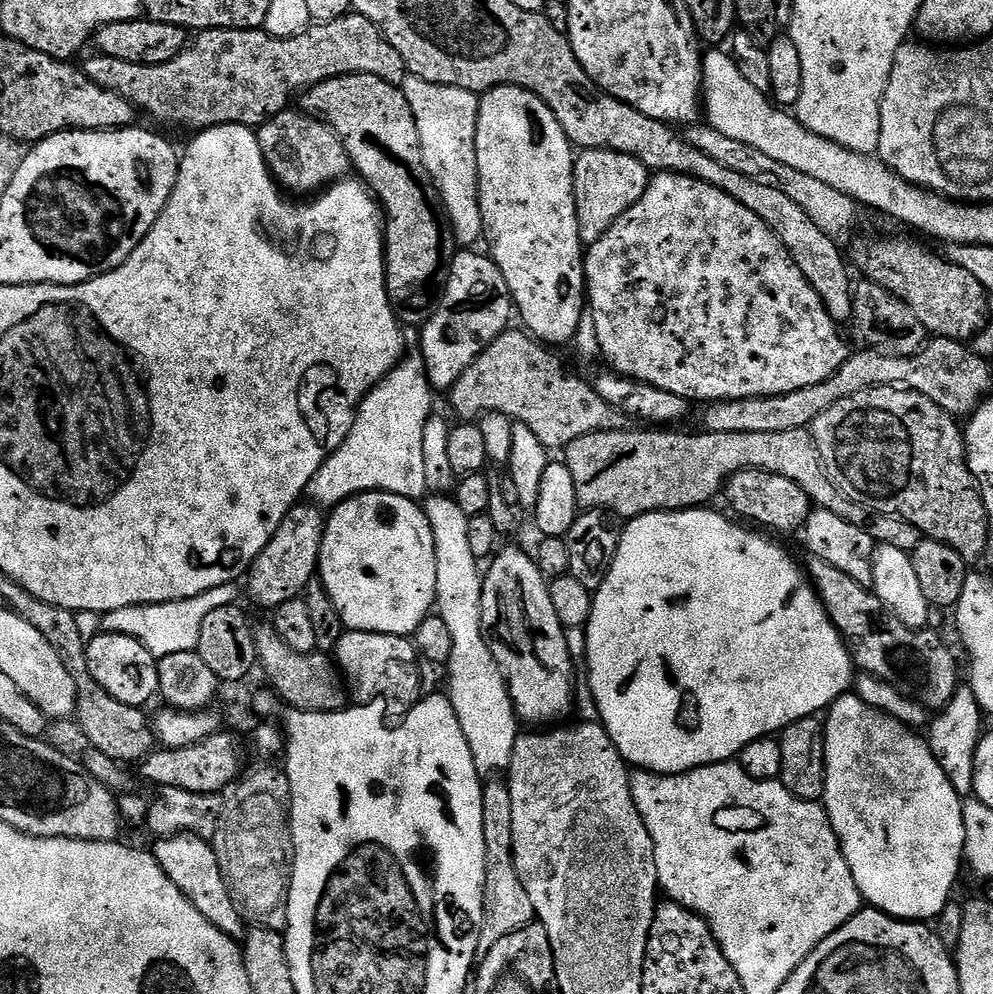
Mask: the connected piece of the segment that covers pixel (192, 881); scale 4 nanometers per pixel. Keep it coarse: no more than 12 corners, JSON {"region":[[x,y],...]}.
{"region":[[161,837],[153,856],[178,890],[222,934],[246,925],[211,843]]}

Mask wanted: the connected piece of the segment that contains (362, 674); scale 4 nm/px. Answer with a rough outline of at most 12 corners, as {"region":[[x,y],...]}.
{"region":[[348,630],[334,660],[351,699],[421,699],[407,636]]}

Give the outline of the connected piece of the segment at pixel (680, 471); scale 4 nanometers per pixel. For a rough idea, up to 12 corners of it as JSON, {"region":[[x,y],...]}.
{"region":[[807,428],[586,434],[563,449],[581,509],[708,506],[747,468],[911,554],[901,516],[851,500]]}

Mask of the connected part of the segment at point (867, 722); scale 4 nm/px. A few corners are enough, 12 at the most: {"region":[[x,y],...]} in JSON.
{"region":[[827,709],[828,810],[861,897],[928,922],[964,800],[919,731]]}

